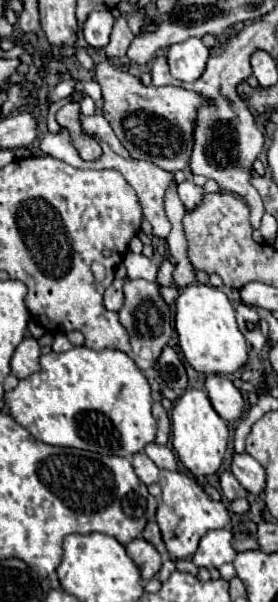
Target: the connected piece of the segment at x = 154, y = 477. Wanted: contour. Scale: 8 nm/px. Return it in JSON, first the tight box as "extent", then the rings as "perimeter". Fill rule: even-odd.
{"extent":[133,452,159,484],"perimeter":[[[139,452],[133,456],[133,468],[135,468],[135,474],[139,476],[139,480],[143,484],[157,484],[159,482],[159,468],[155,466],[155,462],[145,454],[145,452]]]}

